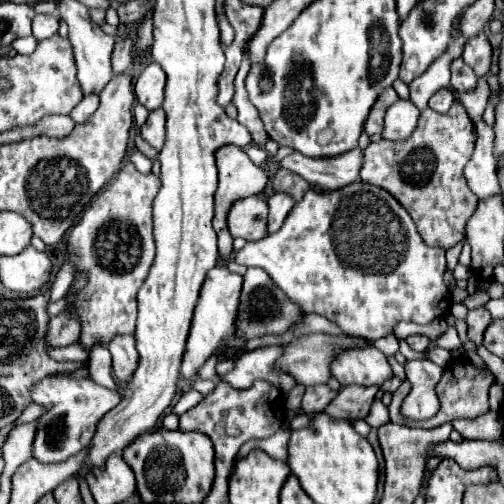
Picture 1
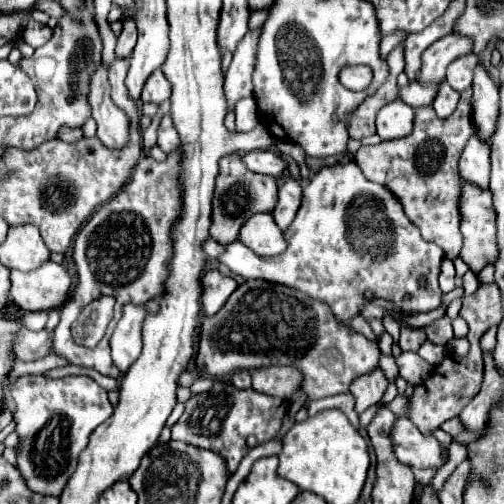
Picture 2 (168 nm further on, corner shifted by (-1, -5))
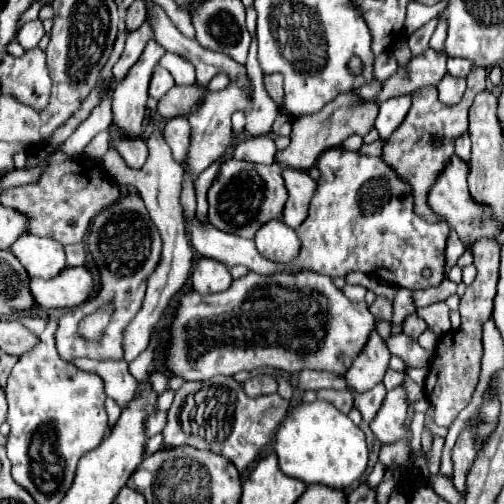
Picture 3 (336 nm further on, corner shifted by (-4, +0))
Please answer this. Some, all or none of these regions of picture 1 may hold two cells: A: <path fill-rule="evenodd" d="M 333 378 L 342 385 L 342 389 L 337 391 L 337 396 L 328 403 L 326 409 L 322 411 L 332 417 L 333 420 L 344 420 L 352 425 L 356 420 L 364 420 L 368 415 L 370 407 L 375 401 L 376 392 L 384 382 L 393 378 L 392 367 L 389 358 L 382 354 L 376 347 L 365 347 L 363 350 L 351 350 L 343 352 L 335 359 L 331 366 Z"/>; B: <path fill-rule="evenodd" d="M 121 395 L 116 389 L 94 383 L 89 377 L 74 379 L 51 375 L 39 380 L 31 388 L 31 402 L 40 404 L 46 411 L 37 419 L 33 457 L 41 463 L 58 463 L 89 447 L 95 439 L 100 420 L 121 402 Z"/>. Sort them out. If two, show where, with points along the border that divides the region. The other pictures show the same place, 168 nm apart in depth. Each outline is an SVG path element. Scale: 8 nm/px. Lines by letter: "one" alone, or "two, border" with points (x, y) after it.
A: two, border (342, 387), (356, 384), (360, 386), (377, 386), (379, 388)
B: one

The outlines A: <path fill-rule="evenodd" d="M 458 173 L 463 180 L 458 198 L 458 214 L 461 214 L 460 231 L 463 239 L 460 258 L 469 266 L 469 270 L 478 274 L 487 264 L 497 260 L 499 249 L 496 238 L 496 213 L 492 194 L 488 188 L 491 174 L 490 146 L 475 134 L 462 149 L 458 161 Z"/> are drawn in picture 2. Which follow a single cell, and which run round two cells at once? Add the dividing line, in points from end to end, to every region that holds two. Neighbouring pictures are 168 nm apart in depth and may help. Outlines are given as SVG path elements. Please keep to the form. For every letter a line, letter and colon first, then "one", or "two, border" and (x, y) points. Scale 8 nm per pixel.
A: two, border (463, 181), (467, 180), (480, 187), (488, 188)

